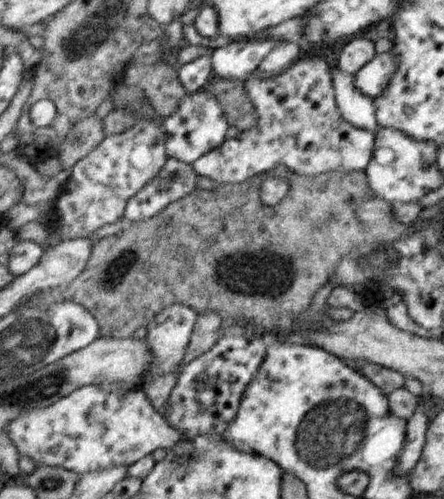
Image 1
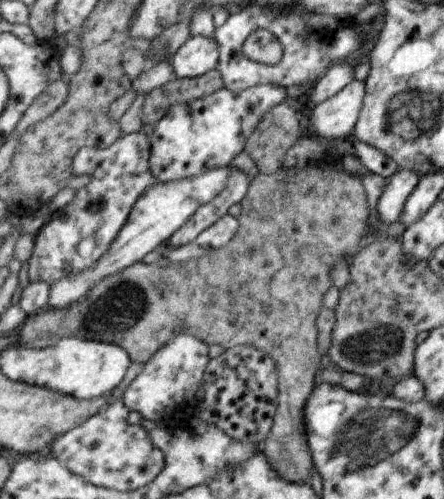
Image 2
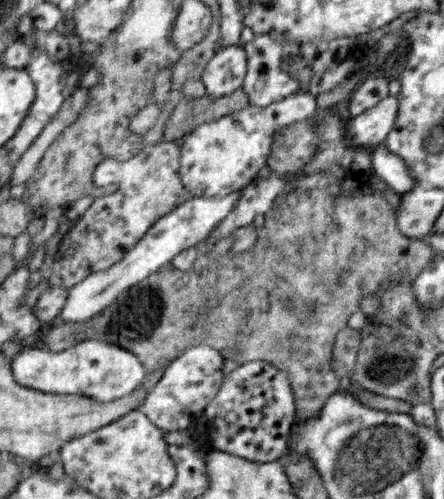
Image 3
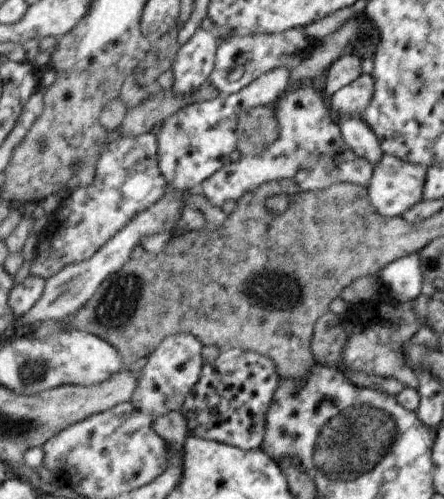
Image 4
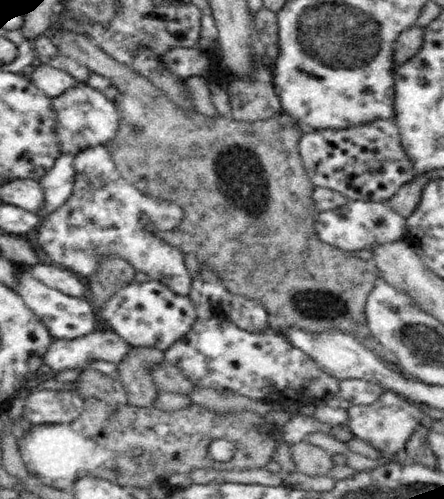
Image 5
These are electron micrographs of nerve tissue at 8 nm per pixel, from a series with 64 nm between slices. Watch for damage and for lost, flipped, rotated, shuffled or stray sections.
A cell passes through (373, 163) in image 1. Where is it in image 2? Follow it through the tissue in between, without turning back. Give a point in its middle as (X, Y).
(399, 187)

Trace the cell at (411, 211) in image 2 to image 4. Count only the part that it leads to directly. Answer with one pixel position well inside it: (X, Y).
(441, 179)

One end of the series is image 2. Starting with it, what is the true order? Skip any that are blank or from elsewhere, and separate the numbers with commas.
2, 3, 4, 5, 1

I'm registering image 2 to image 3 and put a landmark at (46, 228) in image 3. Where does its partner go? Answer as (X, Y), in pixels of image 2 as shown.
(22, 223)

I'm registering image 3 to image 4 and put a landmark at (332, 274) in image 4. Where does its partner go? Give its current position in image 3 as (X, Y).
(353, 292)

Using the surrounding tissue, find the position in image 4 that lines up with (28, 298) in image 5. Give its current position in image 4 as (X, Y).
(267, 45)

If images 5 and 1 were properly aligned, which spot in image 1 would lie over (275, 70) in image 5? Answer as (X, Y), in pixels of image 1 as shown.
(339, 359)

